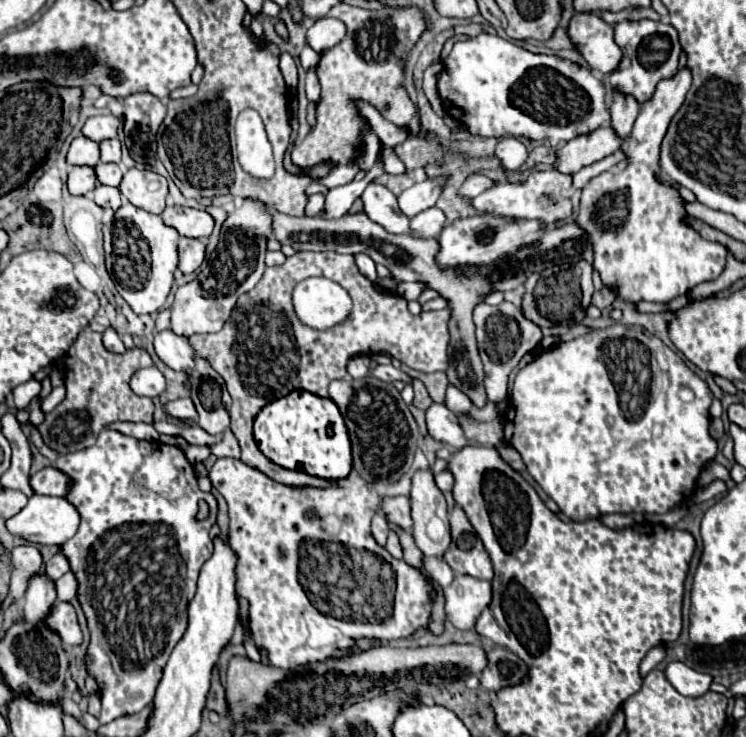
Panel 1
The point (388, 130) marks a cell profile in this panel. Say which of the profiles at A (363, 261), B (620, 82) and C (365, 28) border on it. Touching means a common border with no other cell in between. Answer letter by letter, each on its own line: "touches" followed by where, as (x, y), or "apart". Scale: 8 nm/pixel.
A: apart
B: apart
C: touches (377, 110)

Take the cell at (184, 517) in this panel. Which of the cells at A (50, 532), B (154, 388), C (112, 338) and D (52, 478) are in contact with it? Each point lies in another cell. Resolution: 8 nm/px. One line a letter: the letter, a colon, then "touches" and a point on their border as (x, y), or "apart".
A: touches (79, 523)
B: apart
C: apart
D: touches (68, 475)

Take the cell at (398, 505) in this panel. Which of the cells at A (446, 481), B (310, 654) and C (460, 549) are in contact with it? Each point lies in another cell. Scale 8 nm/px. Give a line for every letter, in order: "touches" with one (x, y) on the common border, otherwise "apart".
A: apart
B: touches (380, 502)
C: apart

